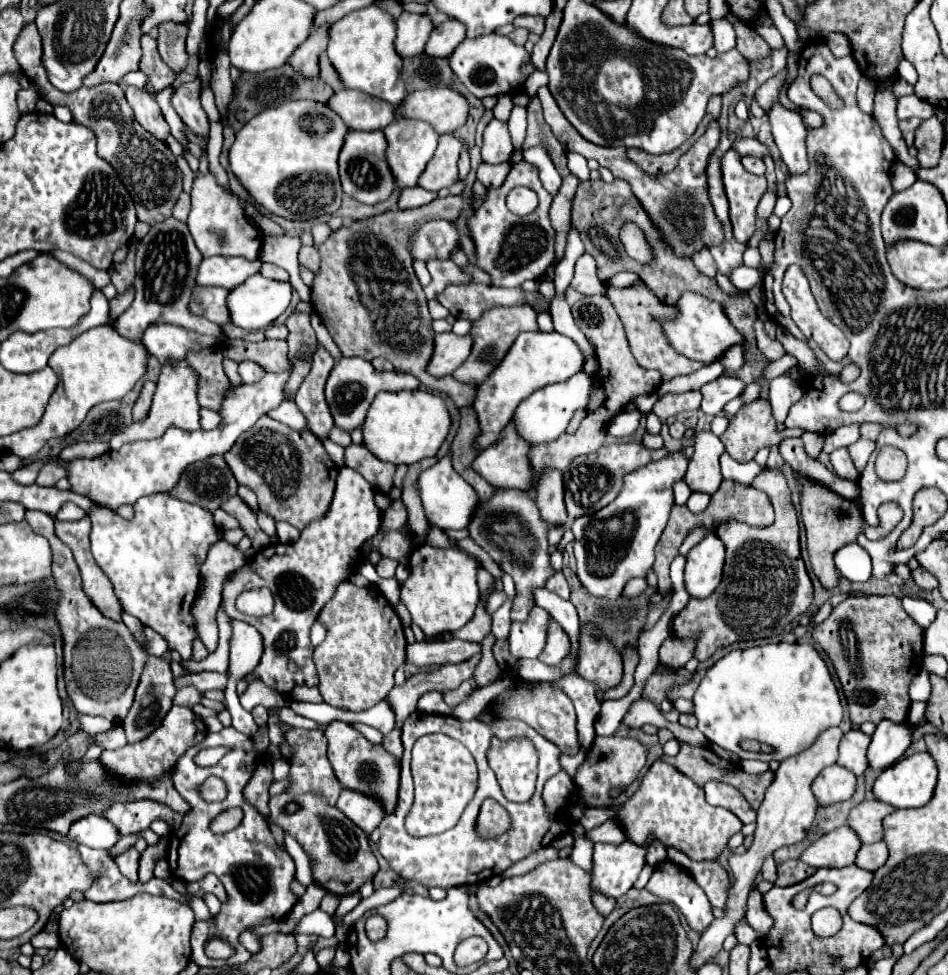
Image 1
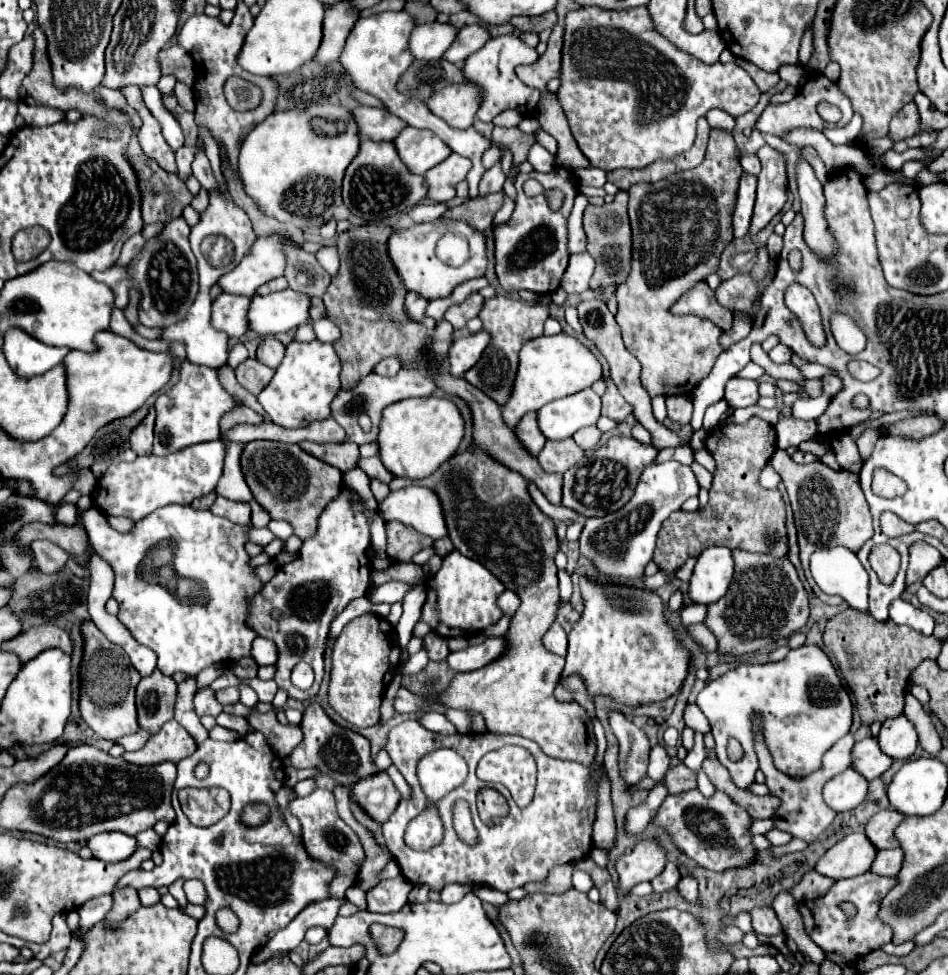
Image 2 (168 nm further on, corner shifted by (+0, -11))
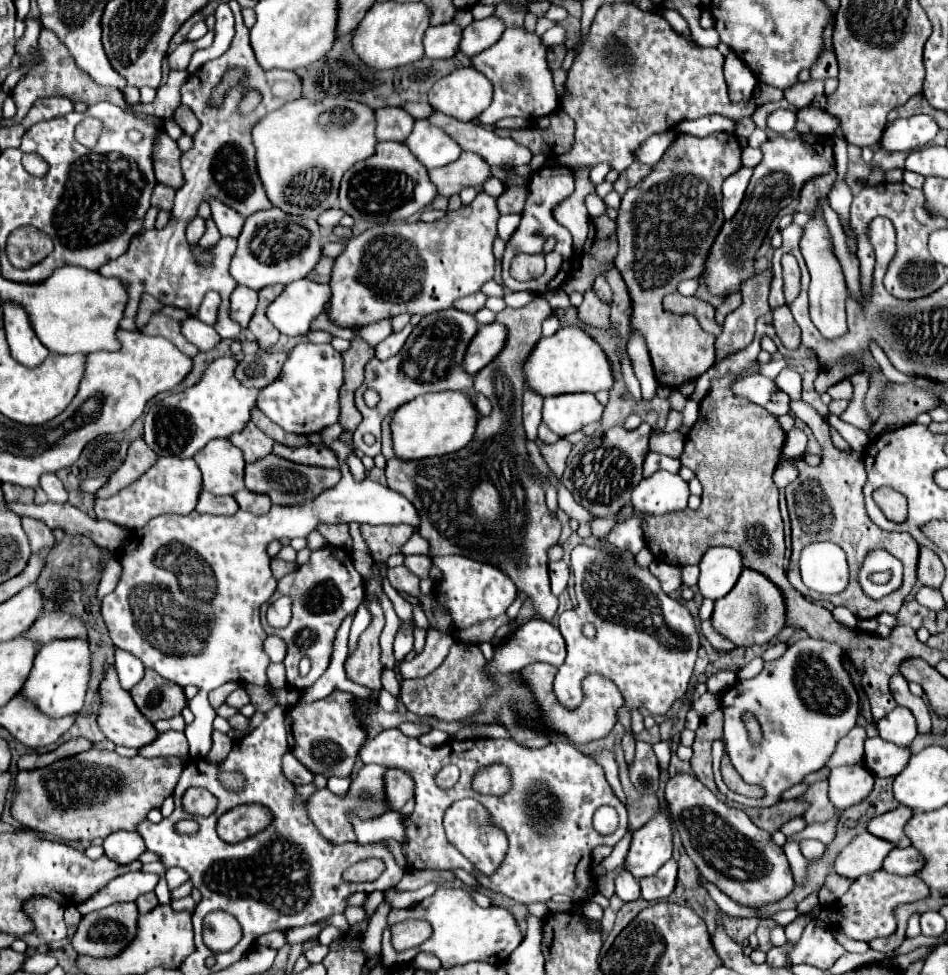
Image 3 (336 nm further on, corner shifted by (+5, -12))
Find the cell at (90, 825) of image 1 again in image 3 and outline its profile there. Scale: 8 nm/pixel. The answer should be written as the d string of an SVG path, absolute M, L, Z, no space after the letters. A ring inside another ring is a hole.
M115 831L105 839L103 847L105 855L111 857L113 861L119 861L119 865L127 865L147 851L137 831Z

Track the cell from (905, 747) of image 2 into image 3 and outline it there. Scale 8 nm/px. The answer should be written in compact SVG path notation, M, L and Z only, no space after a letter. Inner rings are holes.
M895 707L891 713L877 721L877 731L885 741L907 747L917 737L917 723L909 709Z

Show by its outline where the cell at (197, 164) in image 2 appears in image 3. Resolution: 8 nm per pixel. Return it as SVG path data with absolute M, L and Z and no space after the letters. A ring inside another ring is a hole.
M213 199L209 205L211 205L211 211L213 211L213 221L219 227L221 237L233 237L233 239L237 239L241 229L243 229L245 219L237 211L233 211L231 207L223 205L217 199Z

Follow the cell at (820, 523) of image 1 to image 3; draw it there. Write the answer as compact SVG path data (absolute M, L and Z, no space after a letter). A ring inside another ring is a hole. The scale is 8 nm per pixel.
M791 401L791 413L801 419L815 435L815 439L819 439L821 451L823 451L823 461L817 467L807 465L805 461L797 461L799 467L799 477L797 481L793 481L791 485L785 487L785 495L787 495L787 507L789 507L789 517L791 517L791 529L793 529L793 555L789 561L789 569L787 569L787 579L789 583L803 595L807 595L807 589L799 579L799 553L803 549L805 543L815 543L815 541L831 541L837 543L845 553L847 553L847 561L849 561L849 571L851 571L851 583L847 587L847 591L843 591L841 595L833 595L827 597L827 601L831 601L833 605L845 605L851 609L851 613L855 613L855 617L859 619L871 619L871 617L879 617L881 613L891 613L897 615L905 597L909 595L909 591L915 585L915 569L917 569L917 557L919 557L919 545L915 543L915 539L909 533L887 533L883 529L879 529L867 515L865 505L863 505L863 485L867 481L867 471L865 471L865 461L863 455L849 449L849 451L839 451L829 437L829 425L827 421L807 403L799 401ZM875 549L887 549L887 553L895 555L901 563L903 563L903 583L897 591L893 591L891 595L875 601L871 597L867 597L857 581L857 573L861 569L861 563L865 559L865 555L869 551Z

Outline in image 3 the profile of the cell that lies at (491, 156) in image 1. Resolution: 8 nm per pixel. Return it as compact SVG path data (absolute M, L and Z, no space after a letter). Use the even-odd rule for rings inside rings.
M479 191L473 203L463 205L459 211L447 211L445 217L439 221L375 225L365 233L349 239L345 243L345 251L335 259L329 283L333 291L327 311L329 321L337 327L365 327L381 319L397 317L401 313L427 315L439 309L449 309L453 307L455 299L477 293L483 287L483 283L493 279L493 242L497 235L499 215L501 213L497 209L497 201L489 197L485 191Z

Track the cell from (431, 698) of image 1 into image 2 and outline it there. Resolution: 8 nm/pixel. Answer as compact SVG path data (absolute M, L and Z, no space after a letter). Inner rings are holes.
M448 708L448 710L444 712L444 716L446 716L446 718L448 718L456 728L458 728L458 732L470 732L470 718L468 718L466 712Z

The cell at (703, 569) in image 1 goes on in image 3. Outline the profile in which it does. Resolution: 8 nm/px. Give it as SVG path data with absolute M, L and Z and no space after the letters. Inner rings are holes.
M711 547L703 555L699 567L701 575L697 585L701 595L717 601L735 587L743 571L743 557L731 547Z

